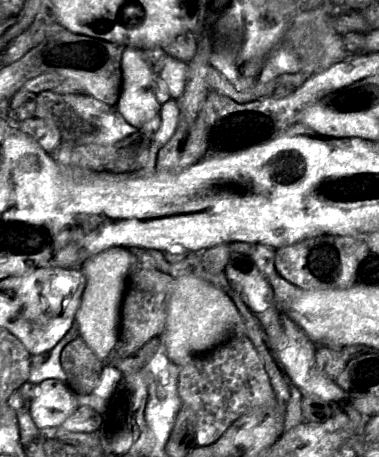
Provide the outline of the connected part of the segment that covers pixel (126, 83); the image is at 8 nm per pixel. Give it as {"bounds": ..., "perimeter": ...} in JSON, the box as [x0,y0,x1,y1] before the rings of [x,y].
{"bounds":[115,46,160,129],"perimeter":[[[127,46],[122,54],[121,71],[122,88],[115,108],[126,123],[139,129],[143,123],[153,118],[160,110],[160,104],[152,90],[152,82],[156,74],[152,66],[143,58],[141,49]]]}

